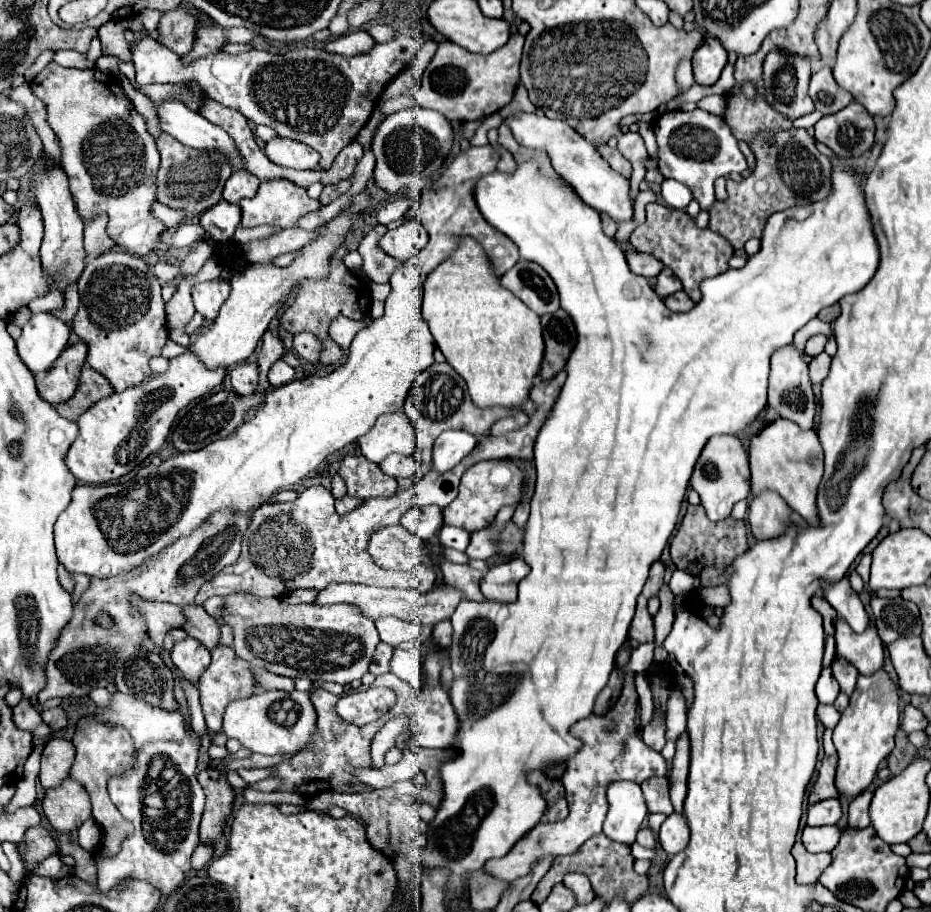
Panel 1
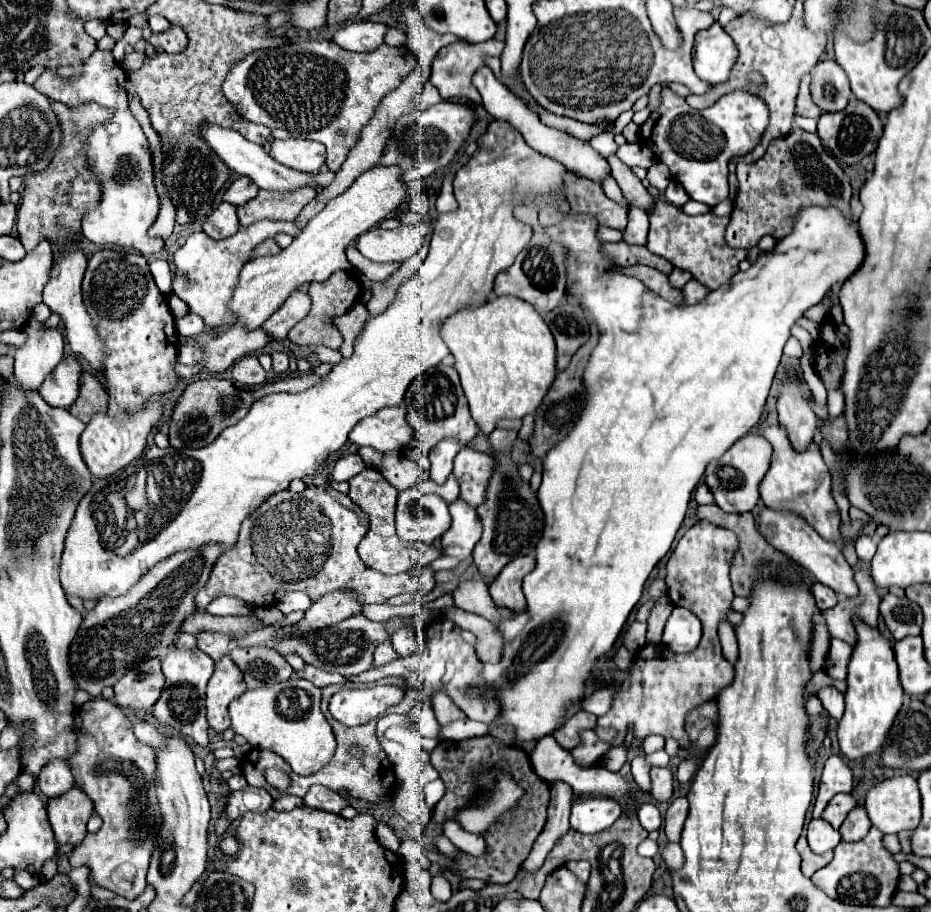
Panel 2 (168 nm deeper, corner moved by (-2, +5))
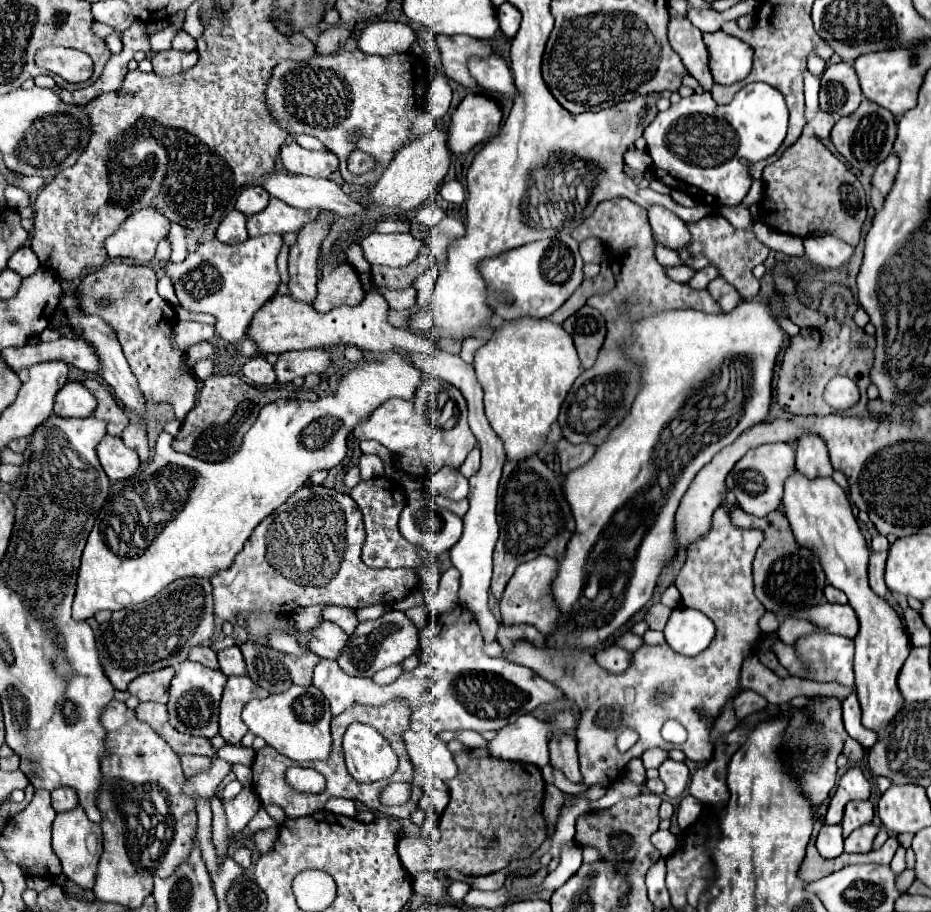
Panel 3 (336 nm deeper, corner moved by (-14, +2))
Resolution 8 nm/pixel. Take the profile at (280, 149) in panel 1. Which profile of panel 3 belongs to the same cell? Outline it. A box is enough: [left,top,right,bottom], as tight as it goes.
[280,142,338,178]

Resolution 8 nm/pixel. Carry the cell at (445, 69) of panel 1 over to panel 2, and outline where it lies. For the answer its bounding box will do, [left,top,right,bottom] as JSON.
[430,39,504,103]

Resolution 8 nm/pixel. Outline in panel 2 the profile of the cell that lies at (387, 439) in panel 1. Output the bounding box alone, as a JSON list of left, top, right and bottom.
[348,407,412,453]

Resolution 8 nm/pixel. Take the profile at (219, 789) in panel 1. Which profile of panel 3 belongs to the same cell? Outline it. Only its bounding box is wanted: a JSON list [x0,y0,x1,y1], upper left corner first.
[232,846,252,868]

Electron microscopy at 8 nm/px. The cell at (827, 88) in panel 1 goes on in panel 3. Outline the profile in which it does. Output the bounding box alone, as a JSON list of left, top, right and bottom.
[820,62,862,116]

